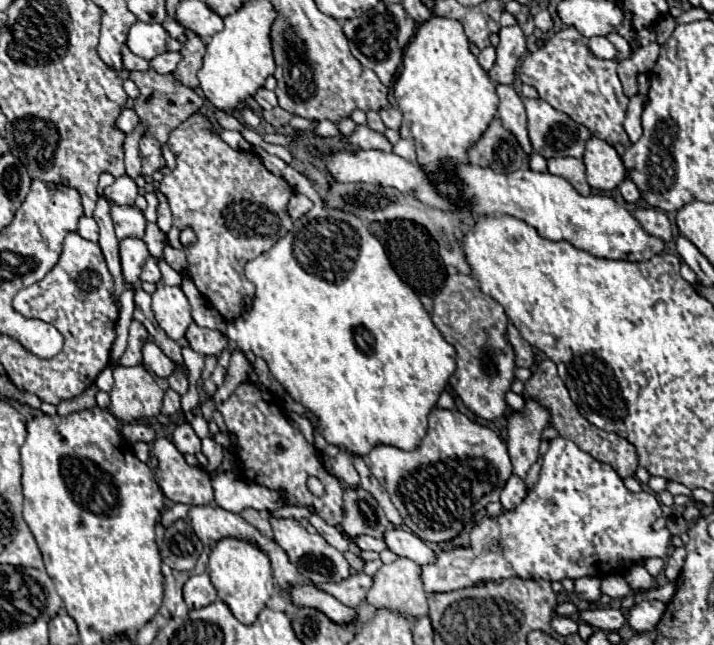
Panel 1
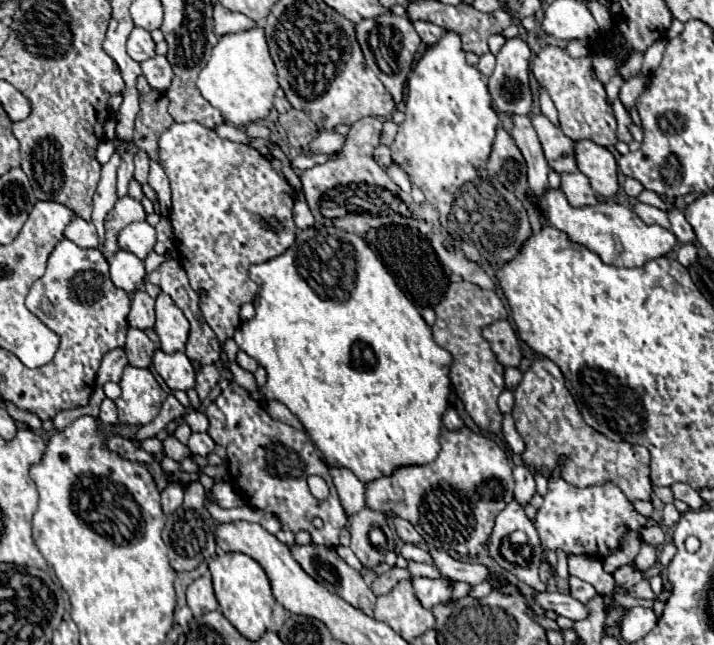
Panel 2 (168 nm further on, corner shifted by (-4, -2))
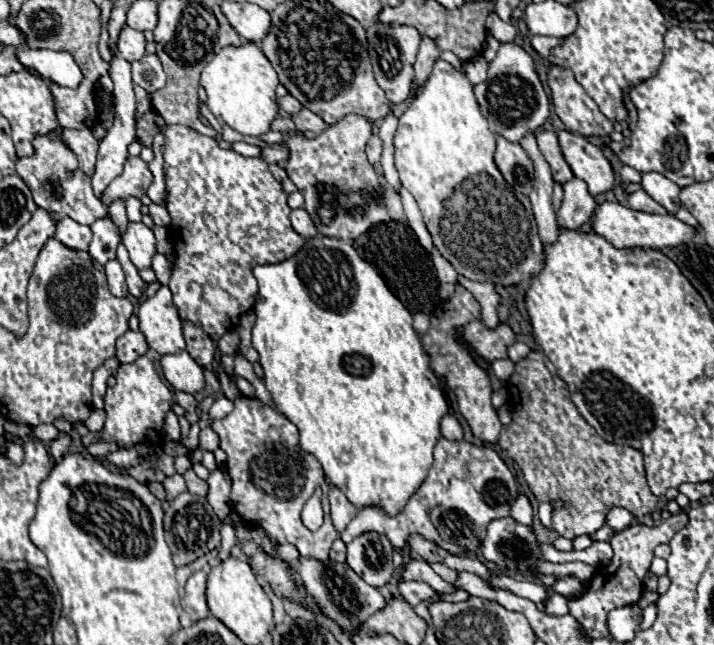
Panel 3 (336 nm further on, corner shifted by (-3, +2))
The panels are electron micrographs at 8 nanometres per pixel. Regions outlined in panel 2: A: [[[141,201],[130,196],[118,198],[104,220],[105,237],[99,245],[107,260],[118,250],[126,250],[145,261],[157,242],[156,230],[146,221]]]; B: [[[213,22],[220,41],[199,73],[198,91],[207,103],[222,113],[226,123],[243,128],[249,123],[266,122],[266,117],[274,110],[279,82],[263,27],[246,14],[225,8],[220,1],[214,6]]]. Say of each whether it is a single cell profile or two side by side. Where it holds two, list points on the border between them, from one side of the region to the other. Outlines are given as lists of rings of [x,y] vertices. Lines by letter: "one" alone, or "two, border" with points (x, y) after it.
A: two, border (145, 221), (132, 221), (117, 235), (117, 244), (120, 248)
B: two, border (259, 26), (248, 30), (226, 33), (220, 37)

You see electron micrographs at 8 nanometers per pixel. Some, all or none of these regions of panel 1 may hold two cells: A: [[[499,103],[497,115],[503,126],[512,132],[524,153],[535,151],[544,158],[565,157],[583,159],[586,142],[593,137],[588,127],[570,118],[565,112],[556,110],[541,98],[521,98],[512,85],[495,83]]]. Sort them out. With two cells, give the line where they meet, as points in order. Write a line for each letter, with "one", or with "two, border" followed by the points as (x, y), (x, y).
A: two, border (523, 98), (522, 102), (526, 114), (526, 131), (533, 150)

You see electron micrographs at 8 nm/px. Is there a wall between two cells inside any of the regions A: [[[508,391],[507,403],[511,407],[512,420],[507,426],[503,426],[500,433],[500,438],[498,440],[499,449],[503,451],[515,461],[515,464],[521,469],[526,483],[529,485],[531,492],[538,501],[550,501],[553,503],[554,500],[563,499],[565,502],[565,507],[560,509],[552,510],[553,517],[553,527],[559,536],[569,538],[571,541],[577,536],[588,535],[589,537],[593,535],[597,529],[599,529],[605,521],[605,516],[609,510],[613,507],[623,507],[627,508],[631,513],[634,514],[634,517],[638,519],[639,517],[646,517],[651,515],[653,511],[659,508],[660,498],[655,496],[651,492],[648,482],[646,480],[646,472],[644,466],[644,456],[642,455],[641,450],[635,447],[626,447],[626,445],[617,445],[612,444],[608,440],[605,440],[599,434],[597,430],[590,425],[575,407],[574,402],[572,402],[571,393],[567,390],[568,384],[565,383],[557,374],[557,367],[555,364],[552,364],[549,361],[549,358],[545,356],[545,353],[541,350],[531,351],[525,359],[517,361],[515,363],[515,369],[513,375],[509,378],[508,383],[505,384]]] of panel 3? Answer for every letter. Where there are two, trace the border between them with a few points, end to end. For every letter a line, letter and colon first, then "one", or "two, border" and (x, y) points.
A: one

